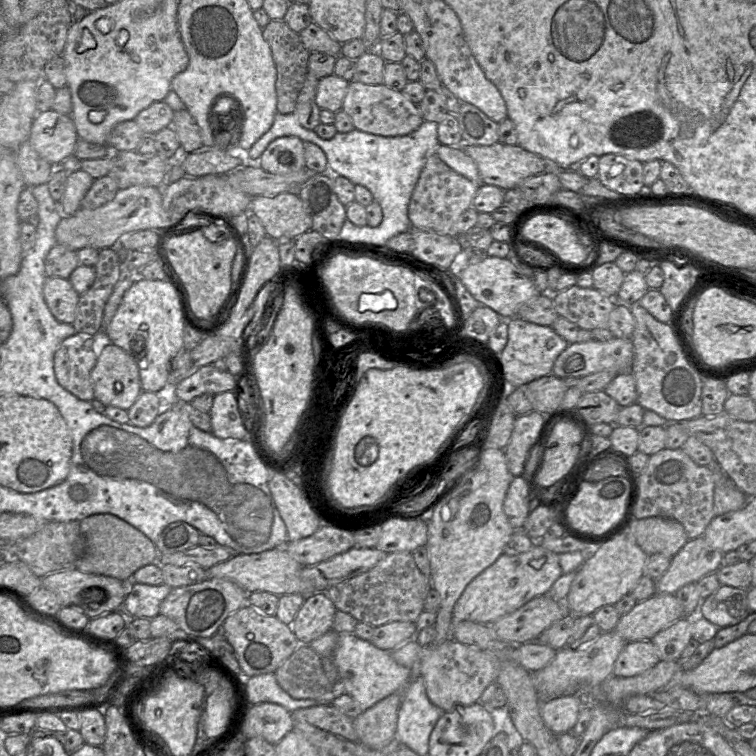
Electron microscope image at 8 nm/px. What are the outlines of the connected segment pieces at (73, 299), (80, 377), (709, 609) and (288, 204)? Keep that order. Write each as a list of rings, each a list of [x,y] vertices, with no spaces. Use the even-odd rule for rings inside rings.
[[[47,277],[43,292],[53,316],[60,322],[72,324],[76,318],[80,295],[69,279]]]
[[[104,331],[98,335],[76,333],[64,339],[54,354],[58,383],[79,399],[95,399],[91,373],[98,359],[99,347],[105,342]]]
[[[727,585],[720,587],[702,600],[698,615],[720,628],[733,626],[750,614],[747,589]]]
[[[296,191],[283,192],[275,196],[256,196],[250,202],[249,211],[260,219],[266,235],[275,241],[291,241],[312,230],[312,219]]]

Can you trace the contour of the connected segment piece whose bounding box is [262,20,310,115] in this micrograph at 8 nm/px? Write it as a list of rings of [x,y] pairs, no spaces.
[[[270,20],[262,28],[262,35],[270,47],[277,72],[277,112],[283,115],[294,113],[298,95],[307,77],[310,52],[303,45],[299,34],[291,30],[283,20]]]

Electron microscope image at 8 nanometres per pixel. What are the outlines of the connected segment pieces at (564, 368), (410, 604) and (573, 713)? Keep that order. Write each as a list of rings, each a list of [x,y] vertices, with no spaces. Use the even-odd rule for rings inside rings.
[[[631,339],[575,342],[556,358],[552,374],[559,378],[581,378],[601,371],[630,372],[633,361]]]
[[[393,552],[385,555],[369,571],[332,587],[325,593],[333,596],[337,610],[350,614],[358,622],[378,627],[394,621],[416,623],[424,611],[424,601],[430,589],[431,579],[420,572],[412,553]]]
[[[561,696],[542,701],[541,716],[547,728],[556,735],[569,733],[574,728],[582,701],[579,696]]]

